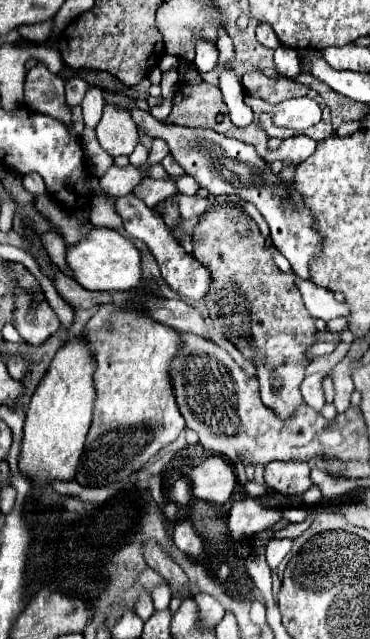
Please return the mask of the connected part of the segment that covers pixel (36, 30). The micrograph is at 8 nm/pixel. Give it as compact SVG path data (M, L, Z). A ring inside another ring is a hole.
M46 20L46 22L40 22L40 24L26 24L26 26L20 26L18 32L30 40L30 42L44 42L50 38L50 34L54 32L54 20Z

